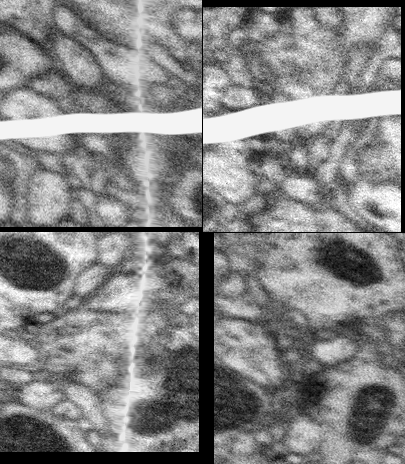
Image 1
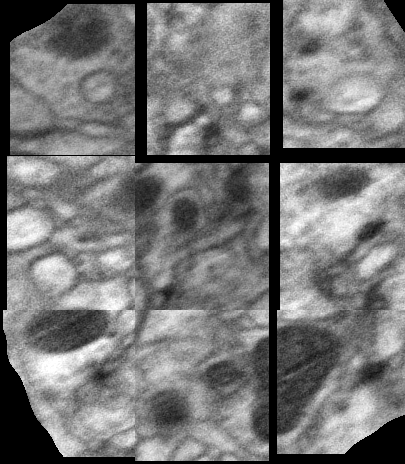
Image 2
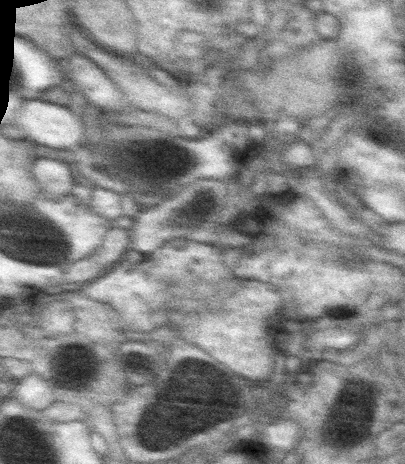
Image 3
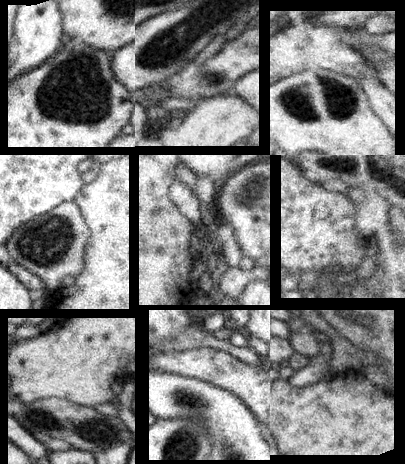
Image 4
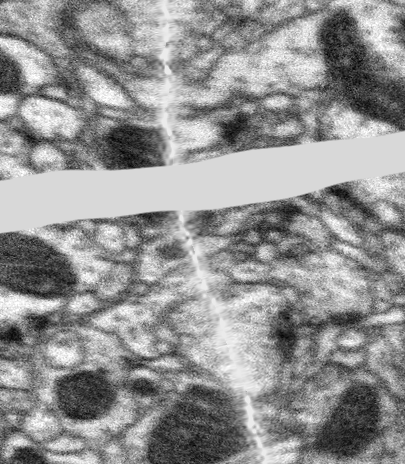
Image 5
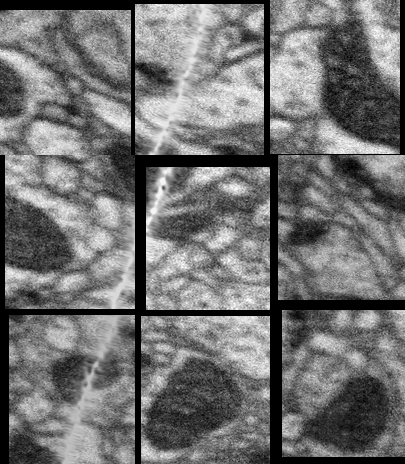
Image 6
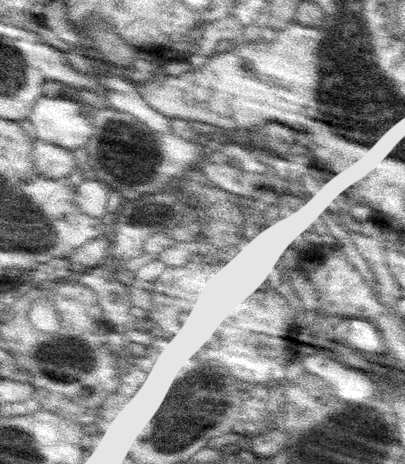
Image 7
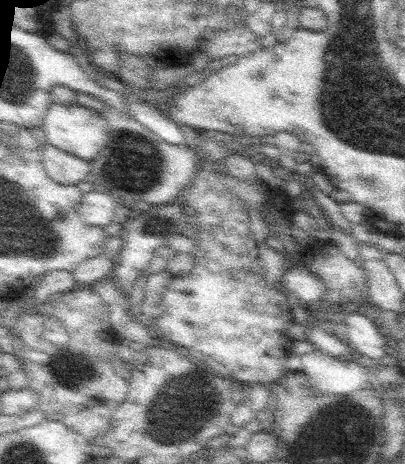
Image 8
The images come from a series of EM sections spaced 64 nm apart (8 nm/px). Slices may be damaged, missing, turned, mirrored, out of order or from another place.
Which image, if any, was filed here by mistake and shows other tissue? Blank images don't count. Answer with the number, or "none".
4

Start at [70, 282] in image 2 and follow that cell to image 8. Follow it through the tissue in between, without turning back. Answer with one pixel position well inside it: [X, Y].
[68, 170]

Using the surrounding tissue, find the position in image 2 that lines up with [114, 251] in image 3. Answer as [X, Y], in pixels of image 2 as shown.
[138, 305]

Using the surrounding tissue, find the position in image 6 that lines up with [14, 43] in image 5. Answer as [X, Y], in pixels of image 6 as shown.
[13, 58]

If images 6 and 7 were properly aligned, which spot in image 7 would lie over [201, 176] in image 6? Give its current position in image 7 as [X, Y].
[180, 163]

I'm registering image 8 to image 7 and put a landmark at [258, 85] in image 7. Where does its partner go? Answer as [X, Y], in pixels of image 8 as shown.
[268, 94]

